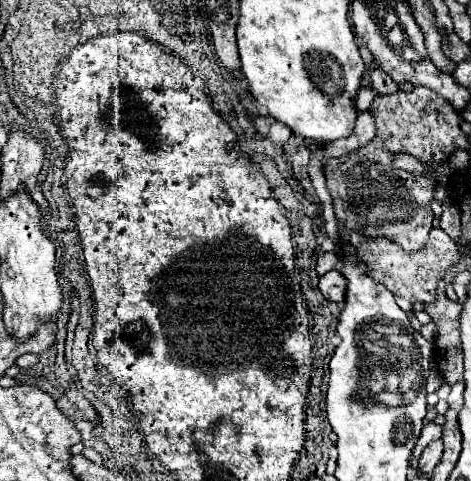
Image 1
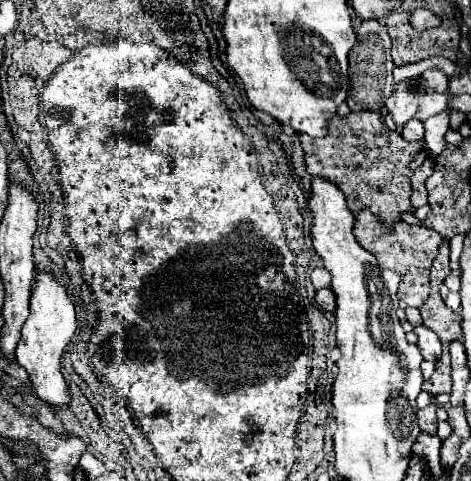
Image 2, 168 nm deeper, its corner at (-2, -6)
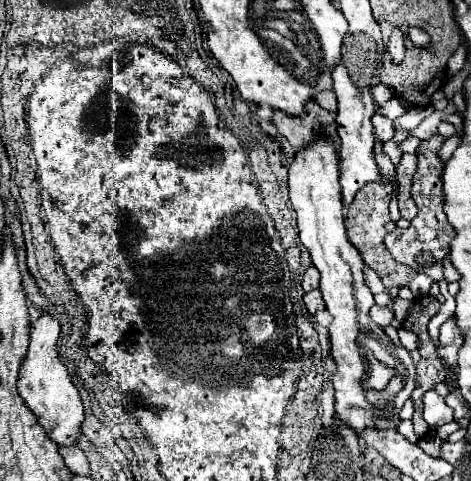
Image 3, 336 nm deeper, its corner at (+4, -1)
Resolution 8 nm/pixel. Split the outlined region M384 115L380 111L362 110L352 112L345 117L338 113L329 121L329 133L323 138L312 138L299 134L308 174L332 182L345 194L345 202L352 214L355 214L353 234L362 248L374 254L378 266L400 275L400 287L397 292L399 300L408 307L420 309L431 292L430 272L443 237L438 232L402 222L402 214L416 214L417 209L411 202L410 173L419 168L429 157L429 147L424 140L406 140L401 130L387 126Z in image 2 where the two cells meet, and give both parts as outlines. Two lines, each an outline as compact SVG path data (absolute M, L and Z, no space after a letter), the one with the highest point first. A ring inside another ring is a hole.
M362 110L345 117L338 113L329 121L329 133L323 138L299 134L308 174L332 182L345 194L345 202L352 214L362 210L370 213L388 231L402 221L402 214L416 214L411 202L410 173L429 157L424 140L406 140L401 130L387 126L380 111Z
M362 210L355 215L353 234L362 248L374 254L378 266L400 275L397 292L399 300L406 302L408 307L420 309L430 296L430 272L443 241L442 235L426 226L410 225L402 221L395 223L394 231L388 231L370 210Z

